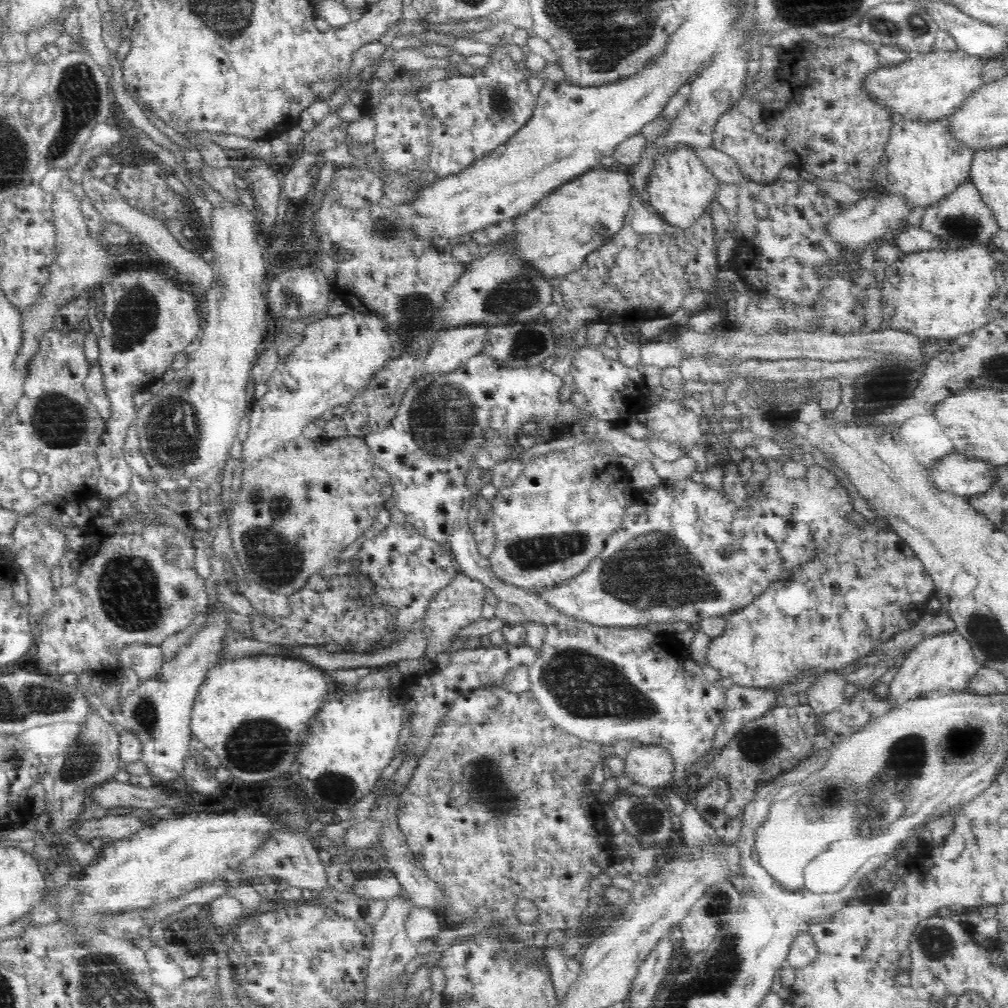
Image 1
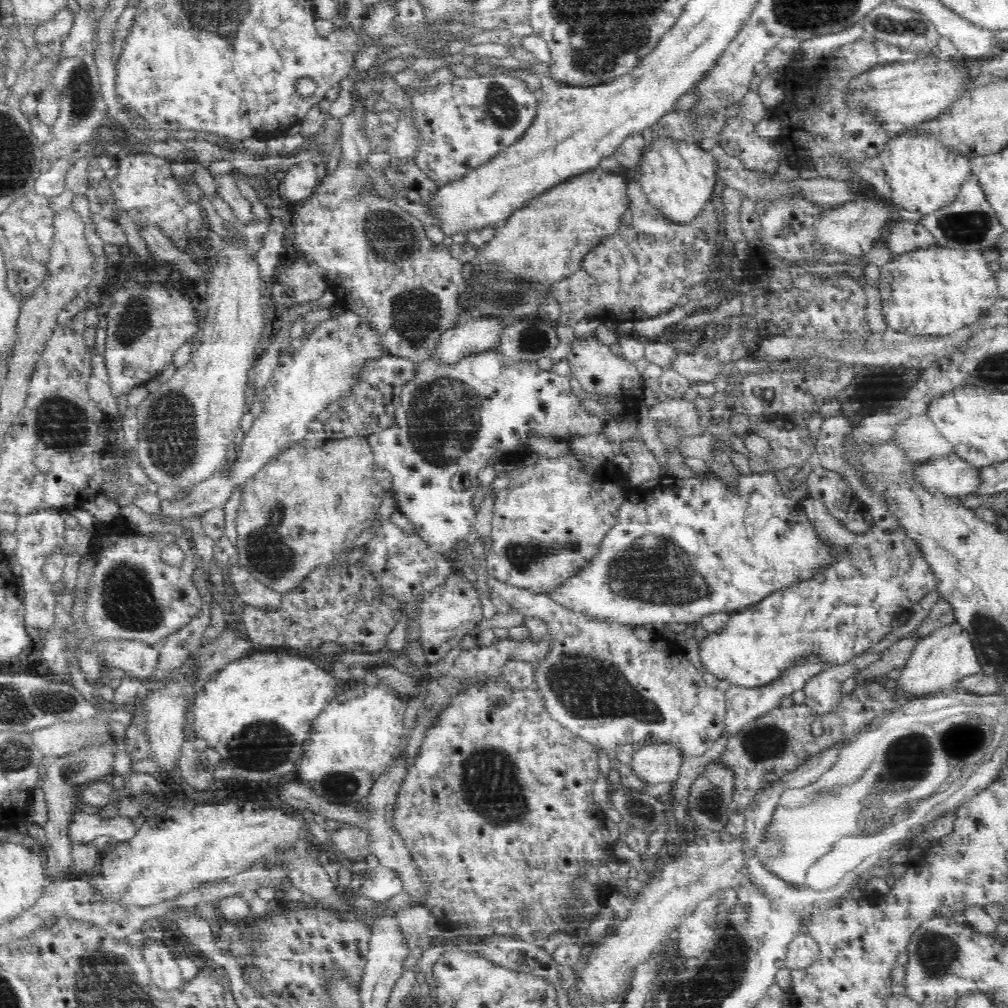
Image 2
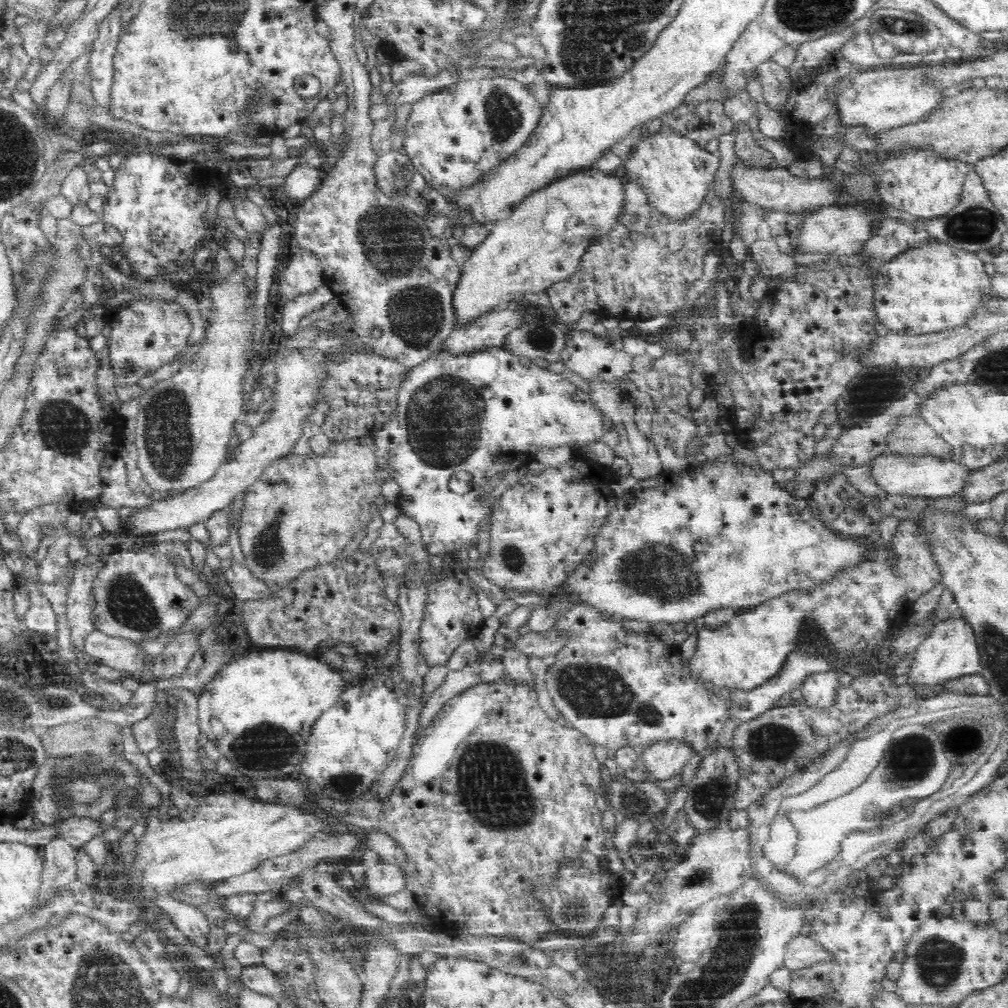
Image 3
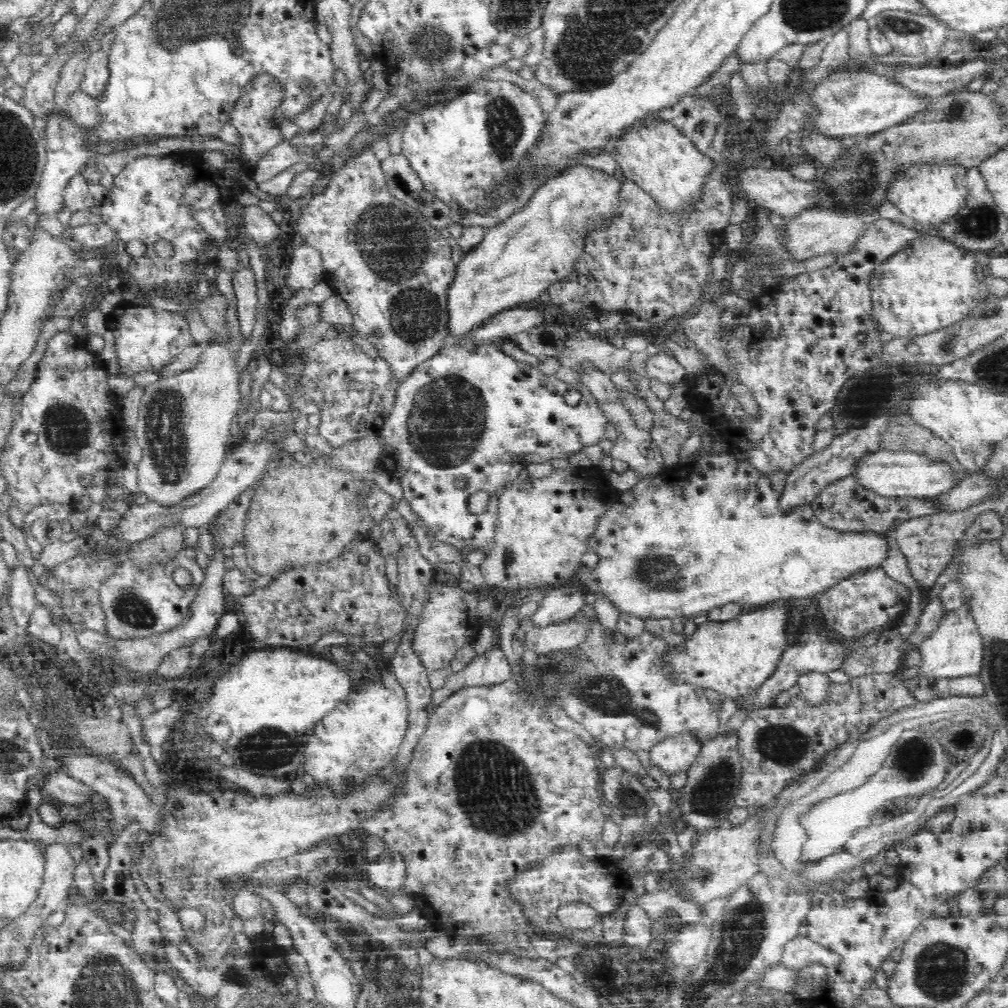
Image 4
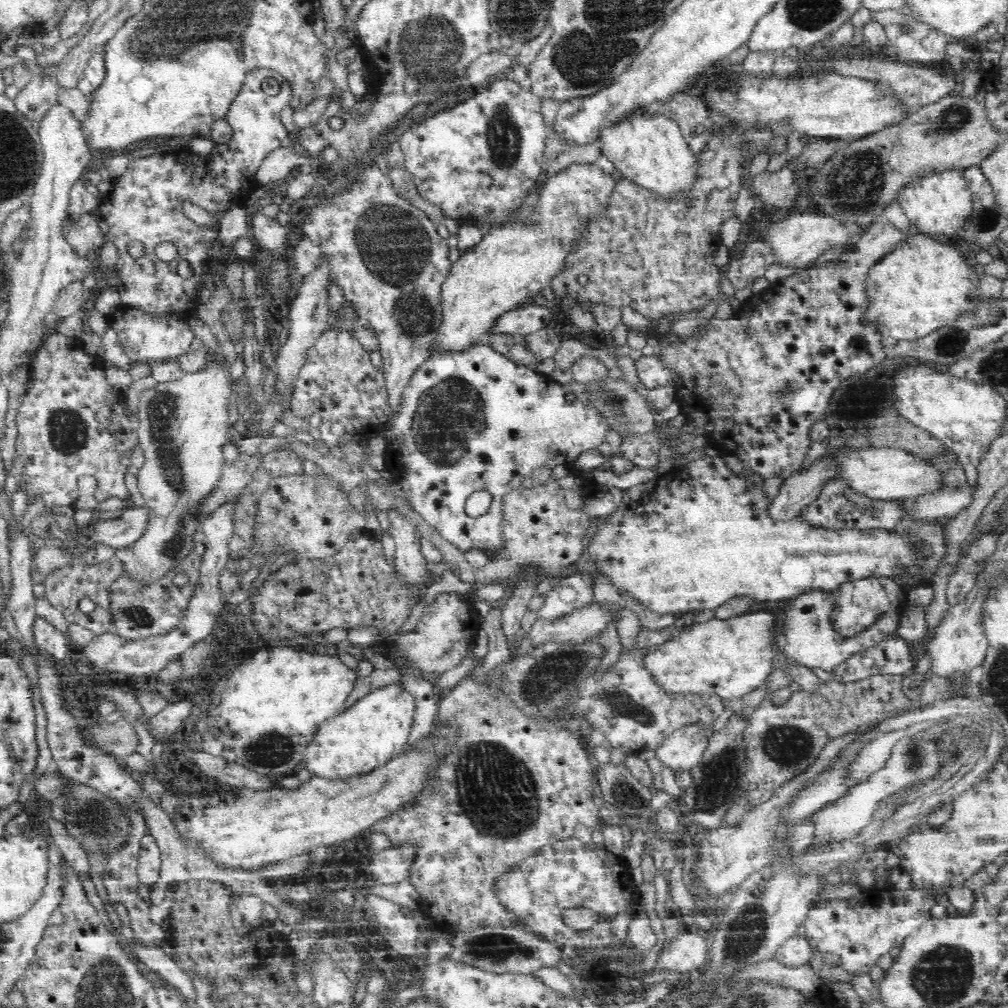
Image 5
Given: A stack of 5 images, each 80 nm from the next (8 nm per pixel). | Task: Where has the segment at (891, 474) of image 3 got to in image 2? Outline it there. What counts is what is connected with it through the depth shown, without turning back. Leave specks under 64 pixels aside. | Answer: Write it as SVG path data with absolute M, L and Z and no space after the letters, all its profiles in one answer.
M951 453L930 463L917 464L916 479L932 491L940 491L948 496L964 497L974 495L982 486L984 467L969 464Z

